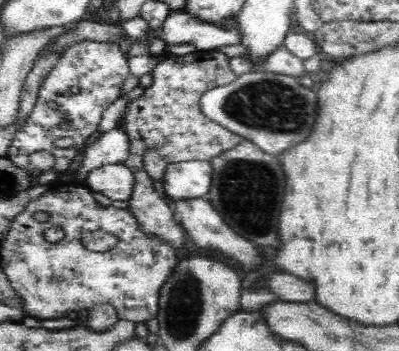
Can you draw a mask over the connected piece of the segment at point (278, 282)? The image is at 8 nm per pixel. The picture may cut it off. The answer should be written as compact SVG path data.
M275 272L267 281L269 291L284 302L314 301L315 284L287 272Z

